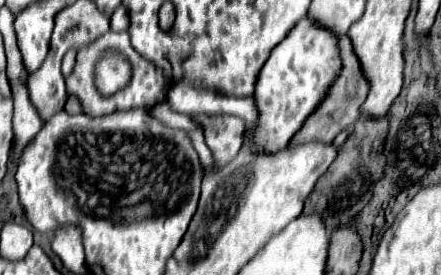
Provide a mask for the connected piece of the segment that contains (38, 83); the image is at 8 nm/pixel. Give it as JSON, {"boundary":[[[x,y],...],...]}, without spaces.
{"boundary":[[[51,43],[49,47],[51,47],[51,53],[47,53],[43,65],[35,73],[29,73],[25,81],[31,103],[39,111],[43,121],[47,121],[57,111],[61,111],[67,101],[67,89],[61,75],[61,59],[65,53],[55,53]]]}

